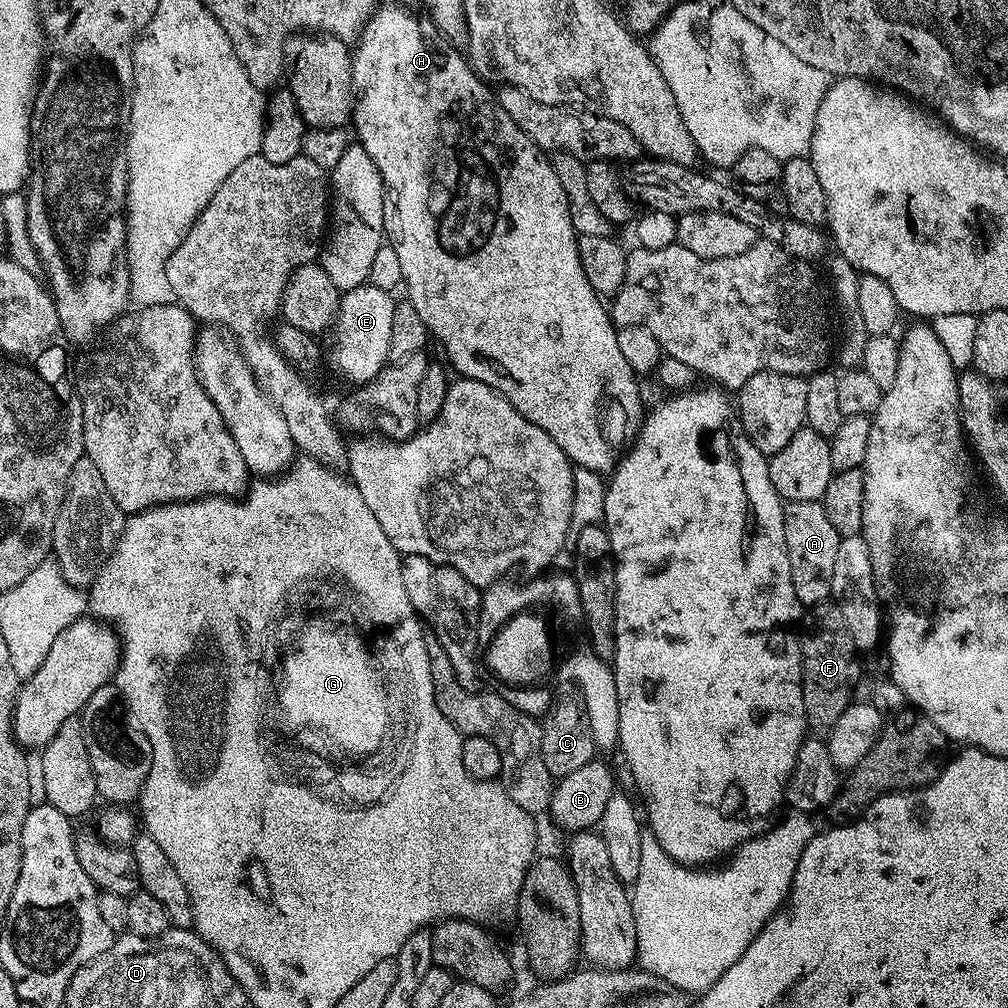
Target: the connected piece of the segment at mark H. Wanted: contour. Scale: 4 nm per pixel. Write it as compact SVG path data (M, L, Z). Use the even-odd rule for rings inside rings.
M381 3L360 31L360 39L351 53L354 93L351 123L356 124L355 139L364 147L366 154L374 158L378 174L382 174L384 231L387 243L398 254L399 265L402 266L402 284L405 289L408 287L406 299L412 303L414 310L418 310L418 318L422 318L434 340L436 336L437 342L448 355L447 363L453 369L456 367L461 377L486 382L486 386L505 396L514 410L522 414L522 418L546 430L546 434L550 434L550 438L562 446L576 468L611 474L620 463L622 453L639 436L646 407L640 397L640 384L636 381L639 380L638 374L630 362L626 362L626 354L622 354L618 346L617 327L612 323L611 311L592 289L582 270L582 258L578 256L578 233L570 222L570 208L566 202L566 192L562 190L562 182L558 182L558 174L554 174L554 166L544 149L538 147L512 121L510 114L506 114L506 110L502 110L495 99L488 100L484 93L485 81L476 75L461 49L451 44L436 29L432 20L420 16L415 16L400 4Z

